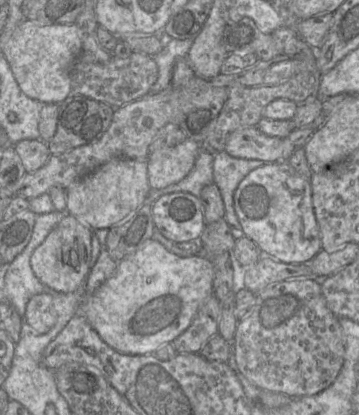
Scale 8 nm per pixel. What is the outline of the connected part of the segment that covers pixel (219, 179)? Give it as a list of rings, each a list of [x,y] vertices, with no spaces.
[[[224,150],[214,154],[213,183],[220,191],[225,208],[224,218],[230,226],[241,229],[234,209],[233,197],[236,188],[248,173],[264,164],[260,160],[232,157]]]

